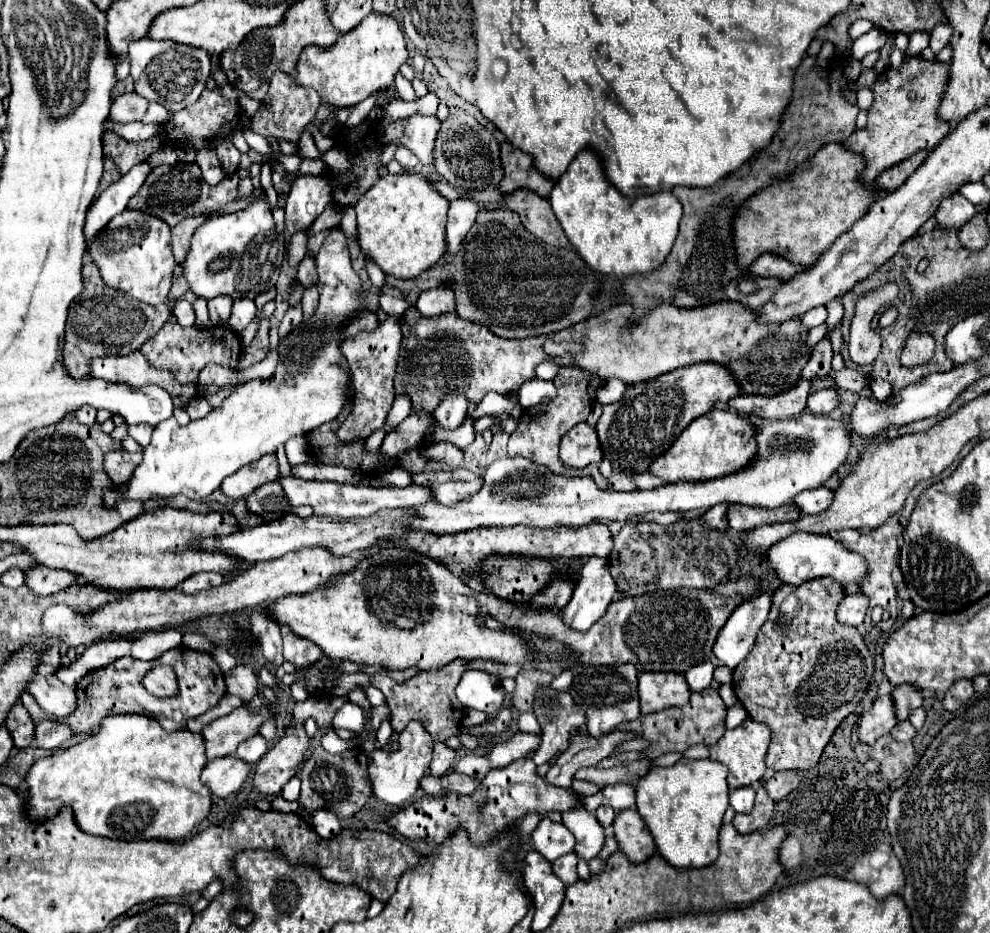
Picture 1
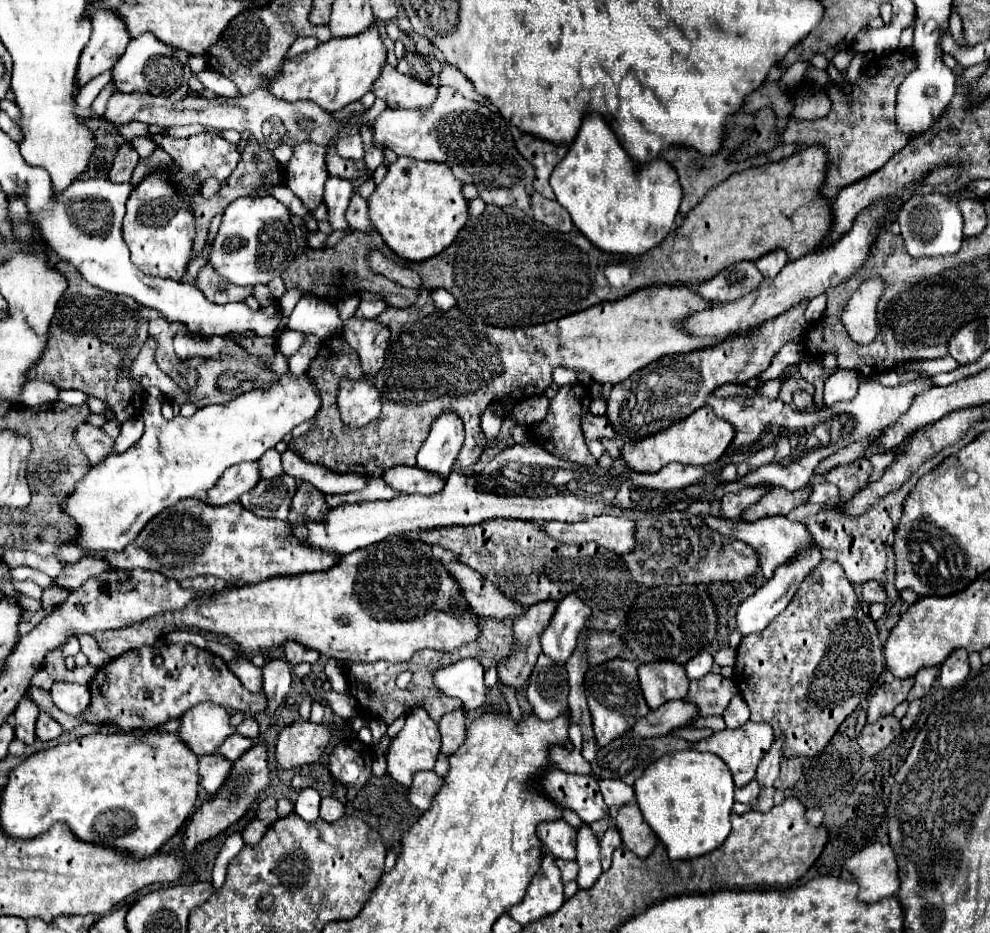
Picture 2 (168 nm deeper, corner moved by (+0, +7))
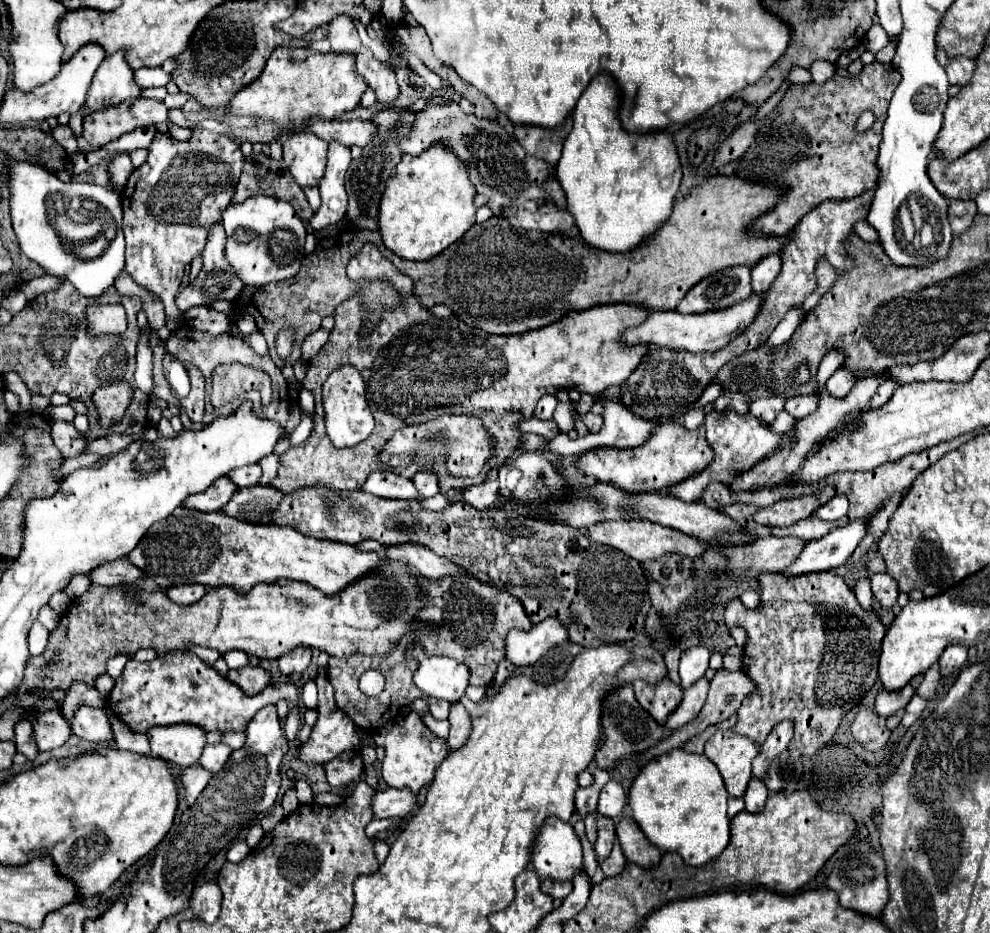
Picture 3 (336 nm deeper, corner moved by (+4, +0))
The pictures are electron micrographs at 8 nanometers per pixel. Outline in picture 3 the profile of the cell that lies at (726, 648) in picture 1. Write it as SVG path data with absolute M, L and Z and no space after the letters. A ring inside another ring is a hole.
M853 520L841 528L835 528L827 536L807 542L801 556L789 568L785 568L783 574L799 576L811 570L815 572L833 570L851 558L853 550L859 546L865 534L867 534L865 520Z

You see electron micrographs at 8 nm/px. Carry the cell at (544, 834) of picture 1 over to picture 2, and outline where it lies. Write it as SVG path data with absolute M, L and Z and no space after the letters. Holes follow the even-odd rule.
M563 819L547 821L537 827L537 837L543 847L559 859L575 859L575 829L567 825Z

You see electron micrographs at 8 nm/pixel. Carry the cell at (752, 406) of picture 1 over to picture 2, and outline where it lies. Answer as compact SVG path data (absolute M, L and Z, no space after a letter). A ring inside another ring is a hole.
M797 389L795 393L793 393L793 403L795 403L795 407L799 411L809 410L813 404L813 398L807 392Z

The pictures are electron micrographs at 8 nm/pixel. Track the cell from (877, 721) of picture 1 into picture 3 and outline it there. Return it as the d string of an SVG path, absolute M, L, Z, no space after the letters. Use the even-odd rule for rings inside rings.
M915 676L905 688L901 688L899 692L887 692L887 690L881 690L875 698L875 712L883 718L887 716L893 716L897 710L905 708L909 704L909 700L913 698L917 686L921 682L921 676Z

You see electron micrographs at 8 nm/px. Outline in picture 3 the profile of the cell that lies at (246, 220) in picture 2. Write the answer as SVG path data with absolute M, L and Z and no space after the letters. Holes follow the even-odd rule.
M251 196L245 202L239 204L231 204L225 212L223 212L223 228L227 232L227 248L225 248L225 256L231 262L231 266L235 268L237 276L247 284L247 286L265 286L269 282L281 282L287 278L297 276L305 250L305 224L301 222L301 218L295 214L293 206L289 202L277 200L273 196Z

